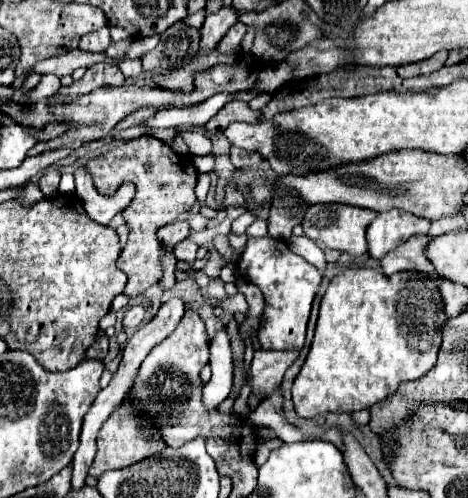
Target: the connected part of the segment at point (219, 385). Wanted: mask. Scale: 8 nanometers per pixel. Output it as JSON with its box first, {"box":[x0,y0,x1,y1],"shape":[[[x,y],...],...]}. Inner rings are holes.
{"box":[202,330,232,412],"shape":[[[220,330],[210,342],[210,368],[212,378],[202,390],[206,412],[216,410],[216,406],[228,398],[232,388],[232,352],[224,330]]]}

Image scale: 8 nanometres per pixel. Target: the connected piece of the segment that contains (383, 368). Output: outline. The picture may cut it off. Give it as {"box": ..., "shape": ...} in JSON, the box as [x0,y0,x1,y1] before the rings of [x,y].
{"box":[292,268,446,418],"shape":[[[346,268],[334,276],[320,302],[316,334],[306,362],[292,386],[296,414],[312,418],[322,412],[354,412],[390,396],[400,382],[418,380],[436,364],[442,342],[446,314],[442,294],[438,292],[440,276],[420,272],[398,272],[392,276],[372,268]]]}

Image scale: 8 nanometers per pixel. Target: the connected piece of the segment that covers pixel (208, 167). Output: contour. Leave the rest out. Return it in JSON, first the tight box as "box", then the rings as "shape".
{"box":[193,154,215,173],"shape":[[[212,154],[206,156],[194,156],[193,164],[198,173],[208,173],[214,170],[215,161]]]}

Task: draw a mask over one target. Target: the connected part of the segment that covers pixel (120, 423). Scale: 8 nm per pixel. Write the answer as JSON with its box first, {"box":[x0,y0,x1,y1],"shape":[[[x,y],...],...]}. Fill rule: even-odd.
{"box":[88,400,166,478],"shape":[[[126,400],[102,424],[102,428],[98,432],[98,454],[96,454],[88,474],[98,478],[106,470],[130,466],[134,462],[140,462],[148,456],[154,456],[154,454],[162,452],[164,448],[166,448],[166,442],[162,440],[162,436],[158,436],[158,424],[154,424],[146,416],[140,416],[140,414],[132,412],[132,404],[130,404],[130,400]]]}

